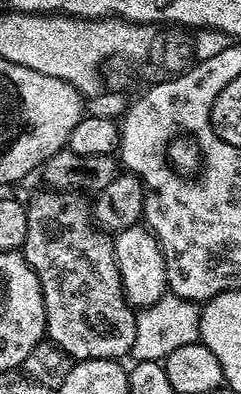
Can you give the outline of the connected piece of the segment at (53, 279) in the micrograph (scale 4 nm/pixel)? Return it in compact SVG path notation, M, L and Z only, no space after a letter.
M50 188L40 191L40 194L32 196L31 202L26 203L29 228L25 232L21 253L41 284L47 317L46 337L75 362L126 359L133 348L134 337L137 336L137 314L123 294L112 235L97 228L93 221L92 203L86 202L82 193L60 192Z

